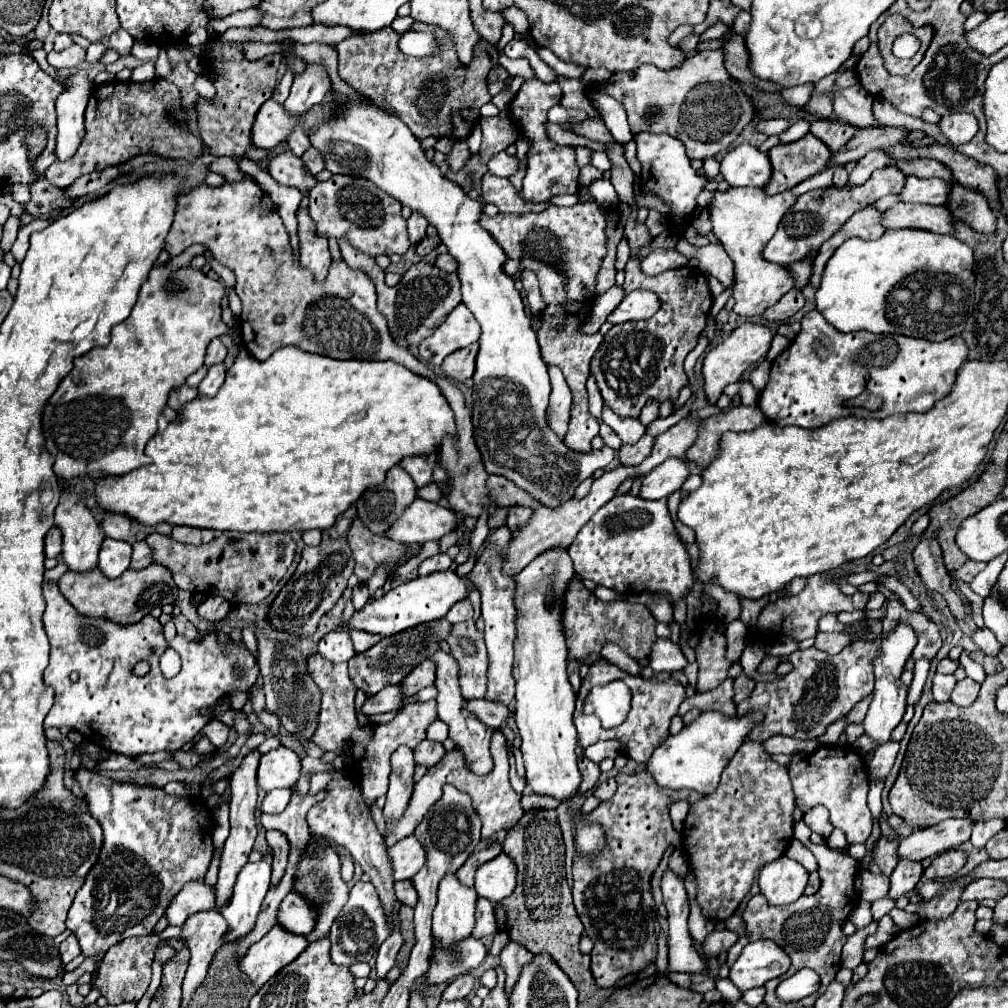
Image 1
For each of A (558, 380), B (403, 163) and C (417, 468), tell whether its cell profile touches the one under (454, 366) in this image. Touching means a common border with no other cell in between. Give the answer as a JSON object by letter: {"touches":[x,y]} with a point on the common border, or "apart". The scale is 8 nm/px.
{"A":"apart","B":{"touches":[475,359]},"C":"apart"}

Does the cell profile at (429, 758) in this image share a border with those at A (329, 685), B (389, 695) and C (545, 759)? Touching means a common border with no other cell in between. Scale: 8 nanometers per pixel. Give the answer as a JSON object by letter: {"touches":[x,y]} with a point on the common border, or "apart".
{"A":{"touches":[419,744]},"B":"apart","C":"apart"}

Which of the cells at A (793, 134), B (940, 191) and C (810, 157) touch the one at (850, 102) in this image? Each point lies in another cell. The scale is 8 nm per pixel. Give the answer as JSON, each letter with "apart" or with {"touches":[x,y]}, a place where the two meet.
{"A":"apart","B":"apart","C":"apart"}

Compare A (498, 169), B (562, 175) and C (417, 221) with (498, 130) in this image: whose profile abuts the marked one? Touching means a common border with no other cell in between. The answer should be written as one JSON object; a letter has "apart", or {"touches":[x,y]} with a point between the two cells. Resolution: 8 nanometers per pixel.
{"A":{"touches":[494,155]},"B":{"touches":[515,125]},"C":"apart"}

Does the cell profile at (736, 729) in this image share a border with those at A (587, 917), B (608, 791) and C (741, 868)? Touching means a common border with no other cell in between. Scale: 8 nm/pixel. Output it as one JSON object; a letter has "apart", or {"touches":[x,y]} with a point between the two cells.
{"A":{"touches":[670,787]},"B":"apart","C":{"touches":[725,766]}}

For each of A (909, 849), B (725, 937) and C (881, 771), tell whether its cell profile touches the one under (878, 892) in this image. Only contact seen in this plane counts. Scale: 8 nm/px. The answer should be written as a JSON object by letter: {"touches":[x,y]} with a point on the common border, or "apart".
{"A":"apart","B":"apart","C":"apart"}

